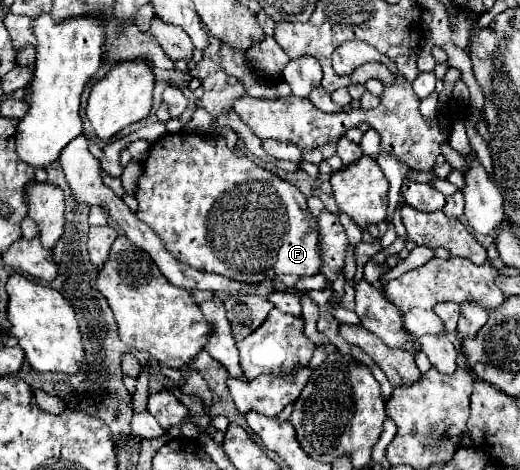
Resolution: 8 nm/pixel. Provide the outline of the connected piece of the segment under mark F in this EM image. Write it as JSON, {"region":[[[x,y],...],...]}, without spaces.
{"region":[[[170,133],[162,139],[158,139],[148,153],[148,159],[144,161],[144,173],[140,177],[138,183],[138,191],[136,191],[136,199],[138,199],[138,219],[144,221],[152,231],[156,231],[156,235],[160,235],[160,239],[164,241],[166,249],[182,263],[200,269],[200,271],[212,271],[218,275],[224,275],[228,279],[234,281],[244,281],[244,283],[262,283],[266,279],[274,279],[278,275],[316,275],[318,267],[320,267],[320,257],[318,257],[318,237],[316,237],[316,219],[308,213],[306,207],[306,197],[288,181],[282,181],[278,175],[272,175],[268,169],[262,169],[260,165],[256,165],[252,159],[248,159],[238,147],[236,149],[228,149],[224,137],[216,137],[214,141],[210,141],[208,137],[202,135],[188,135],[188,133]]]}

